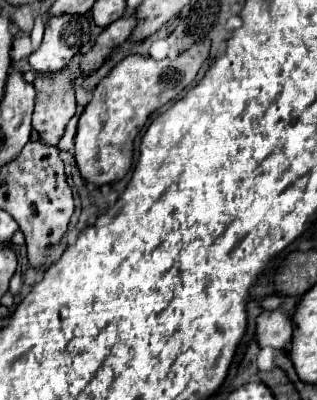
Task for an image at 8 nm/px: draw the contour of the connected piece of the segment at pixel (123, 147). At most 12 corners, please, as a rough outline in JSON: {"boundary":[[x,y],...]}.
{"boundary":[[131,54],[93,90],[75,160],[95,184],[121,180],[151,112],[209,56]]}

